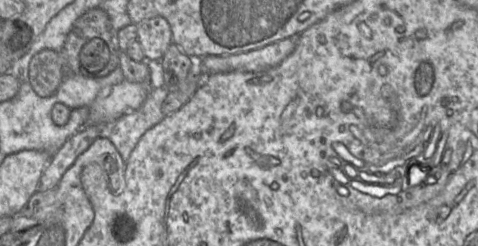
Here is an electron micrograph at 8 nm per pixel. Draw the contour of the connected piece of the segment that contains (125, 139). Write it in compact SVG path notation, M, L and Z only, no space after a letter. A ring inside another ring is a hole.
M166 86L153 87L140 108L122 115L107 126L104 135L110 139L125 163L144 133L165 117L162 104L168 93Z

